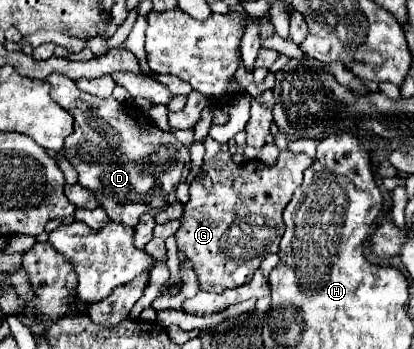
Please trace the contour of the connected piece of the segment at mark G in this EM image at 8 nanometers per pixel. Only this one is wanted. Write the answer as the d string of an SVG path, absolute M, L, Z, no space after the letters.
M210 136L204 140L204 146L206 176L194 180L190 186L190 200L180 218L176 240L186 258L194 262L200 288L206 292L222 292L248 282L264 256L278 252L284 234L282 210L302 184L304 170L316 160L306 154L280 150L272 166L260 160L246 160L238 166L230 154L220 152L220 144Z

